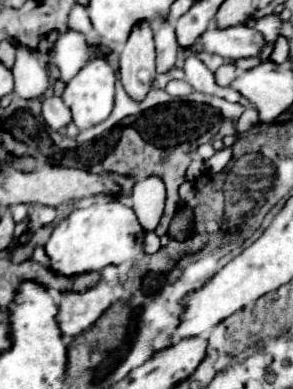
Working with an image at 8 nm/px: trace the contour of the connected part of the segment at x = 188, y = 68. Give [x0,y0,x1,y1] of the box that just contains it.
[184,55,250,107]

